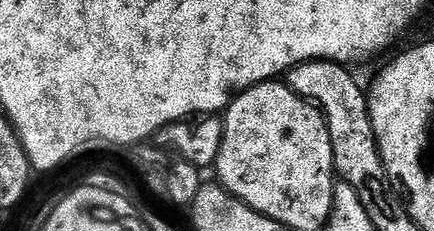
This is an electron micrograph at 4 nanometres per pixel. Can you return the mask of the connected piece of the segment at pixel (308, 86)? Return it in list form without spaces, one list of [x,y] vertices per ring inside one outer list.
[[[317,58],[314,62],[303,62],[292,67],[290,85],[301,98],[311,102],[323,114],[330,132],[335,173],[354,188],[362,208],[369,213],[372,208],[380,208],[382,202],[392,199],[394,186],[390,181],[389,167],[380,159],[380,146],[374,136],[365,91],[360,91],[359,84],[352,79],[348,70],[351,69],[347,65]]]

